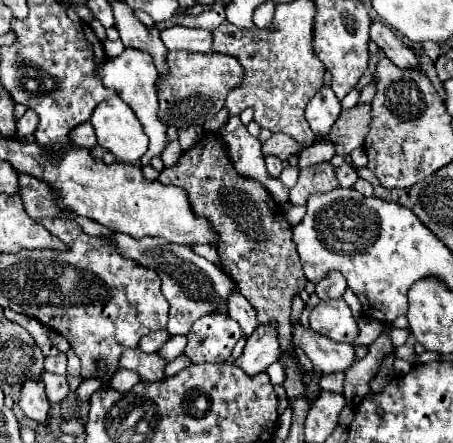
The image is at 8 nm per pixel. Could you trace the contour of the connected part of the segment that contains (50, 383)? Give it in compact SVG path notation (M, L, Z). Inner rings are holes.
M46 372L46 374L42 376L42 380L44 380L46 396L48 396L50 402L48 420L46 421L48 427L51 423L53 411L56 405L58 402L66 400L66 396L70 394L70 388L68 388L68 380L66 380L66 376L58 376L58 374L50 374L50 372Z

